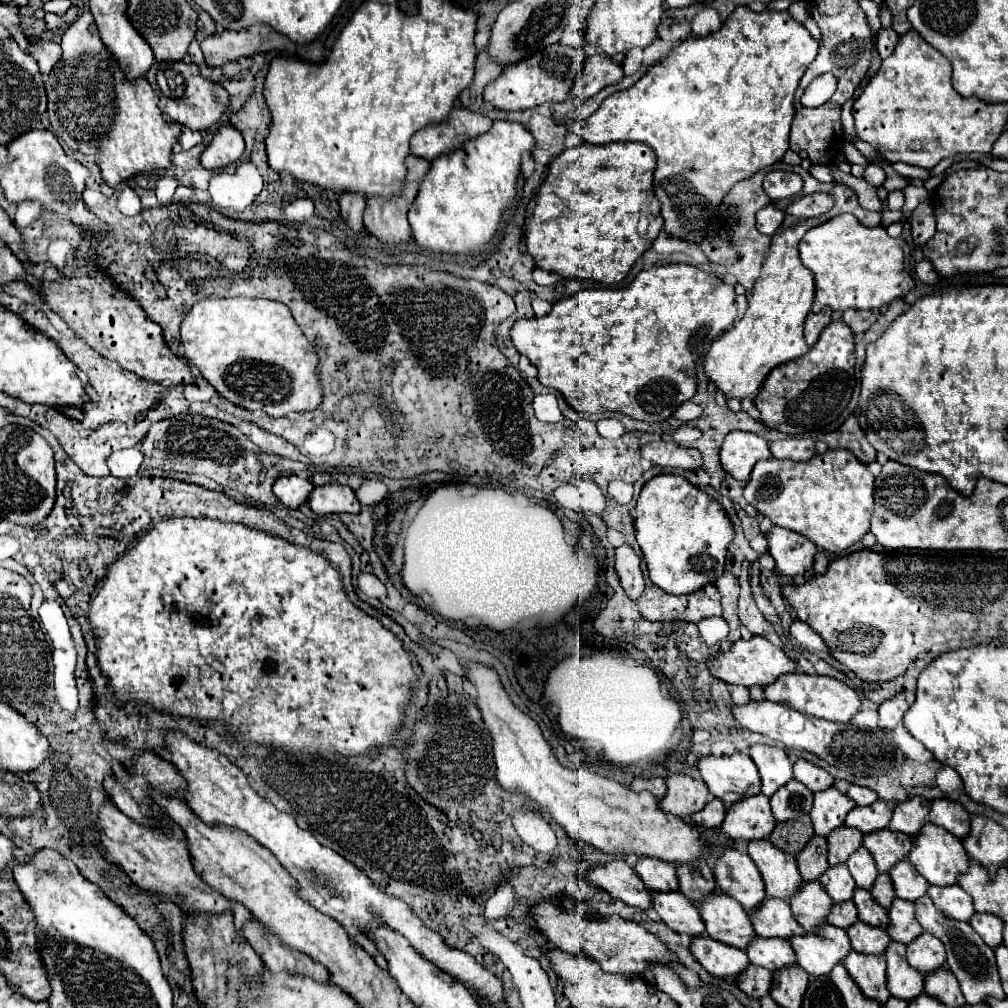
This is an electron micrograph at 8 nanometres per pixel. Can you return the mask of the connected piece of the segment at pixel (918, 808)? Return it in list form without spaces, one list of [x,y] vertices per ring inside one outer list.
[[[914,797],[910,801],[898,803],[894,807],[894,815],[888,827],[890,831],[916,837],[922,831],[922,827],[928,823],[928,811],[930,811],[930,801],[924,797]]]

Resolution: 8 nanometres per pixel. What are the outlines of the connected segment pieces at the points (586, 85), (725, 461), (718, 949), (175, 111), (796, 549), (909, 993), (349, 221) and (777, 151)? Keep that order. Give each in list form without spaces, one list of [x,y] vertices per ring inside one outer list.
[[[598,53],[584,61],[582,75],[576,79],[576,83],[570,91],[570,97],[580,99],[580,101],[590,99],[598,91],[606,89],[608,85],[616,85],[618,81],[622,81],[622,77],[624,77],[622,67],[618,63],[614,63],[612,59],[608,59],[606,55]]]
[[[732,431],[722,443],[720,461],[726,473],[730,473],[734,479],[746,481],[750,477],[752,467],[760,459],[768,459],[770,455],[772,453],[764,437],[748,431]]]
[[[706,935],[692,939],[692,955],[710,975],[718,979],[736,979],[750,965],[744,951],[716,943]]]
[[[184,61],[154,63],[150,67],[146,79],[160,99],[158,107],[160,107],[164,119],[170,123],[180,123],[194,131],[206,131],[206,129],[214,127],[230,105],[230,95],[226,93],[226,89],[212,83],[210,79],[204,79],[200,75],[200,69],[194,63],[184,63]]]
[[[774,527],[768,535],[768,553],[776,561],[776,571],[782,577],[806,575],[814,567],[816,547],[804,535],[786,531],[784,527]]]
[[[892,941],[886,949],[886,961],[888,961],[888,991],[892,997],[898,997],[906,1003],[916,999],[916,995],[924,993],[924,975],[920,975],[916,969],[908,965],[904,959],[906,945]]]
[[[342,193],[340,195],[340,215],[346,221],[346,225],[354,231],[354,233],[364,233],[364,207],[366,207],[366,199],[358,193]]]
[[[736,7],[734,13],[724,21],[720,31],[710,33],[706,37],[688,37],[676,49],[672,49],[672,53],[666,59],[652,65],[648,69],[648,73],[636,85],[632,85],[626,91],[618,91],[618,93],[610,95],[608,99],[604,99],[604,103],[600,105],[600,109],[594,115],[590,115],[584,121],[574,123],[570,129],[592,145],[608,145],[608,143],[616,143],[616,141],[638,141],[638,143],[650,145],[654,149],[656,157],[658,157],[658,165],[656,165],[656,171],[654,171],[654,193],[656,193],[658,201],[662,203],[664,231],[666,231],[666,235],[672,235],[676,239],[684,239],[688,243],[698,245],[706,237],[718,237],[718,233],[722,231],[722,229],[714,229],[712,225],[714,225],[714,219],[716,219],[716,211],[722,205],[722,199],[732,189],[732,185],[738,183],[738,181],[750,179],[754,173],[758,173],[766,165],[774,165],[788,151],[788,133],[790,133],[790,123],[792,123],[792,115],[794,115],[794,93],[798,89],[798,83],[800,83],[804,71],[814,61],[816,53],[818,53],[818,43],[810,37],[810,33],[806,31],[806,27],[802,23],[794,21],[788,15],[788,11],[764,9],[764,11],[756,13],[748,7]]]

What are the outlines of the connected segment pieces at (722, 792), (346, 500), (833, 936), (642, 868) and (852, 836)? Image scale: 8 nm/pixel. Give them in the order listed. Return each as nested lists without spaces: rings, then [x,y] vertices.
[[[734,753],[732,757],[702,757],[698,761],[698,771],[710,793],[724,801],[726,807],[760,793],[760,775],[746,753]]]
[[[324,485],[314,487],[308,505],[318,515],[330,513],[360,513],[360,501],[356,493],[346,485]]]
[[[824,925],[818,935],[808,933],[804,937],[792,937],[790,945],[796,951],[798,965],[814,977],[828,975],[852,949],[848,933],[832,925]]]
[[[640,857],[636,865],[636,873],[644,881],[644,885],[652,891],[664,893],[664,891],[678,891],[678,875],[676,867],[670,863],[664,863],[660,859]]]
[[[838,827],[834,829],[826,841],[828,841],[828,863],[830,867],[836,867],[840,863],[846,863],[848,857],[862,847],[862,833],[852,827]]]

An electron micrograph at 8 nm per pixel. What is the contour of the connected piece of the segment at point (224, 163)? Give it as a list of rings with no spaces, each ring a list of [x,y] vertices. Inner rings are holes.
[[[232,125],[220,127],[210,141],[210,145],[204,149],[200,163],[204,169],[220,171],[232,163],[236,163],[244,153],[244,139],[238,129]]]

